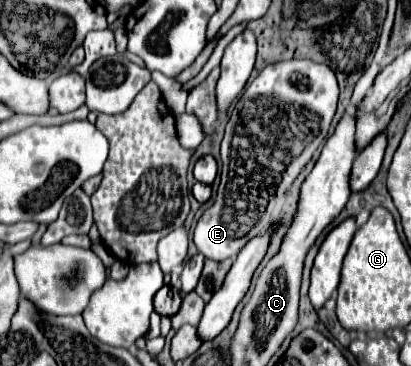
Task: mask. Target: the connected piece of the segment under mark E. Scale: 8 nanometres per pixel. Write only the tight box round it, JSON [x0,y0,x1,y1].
[193,59,337,261]

